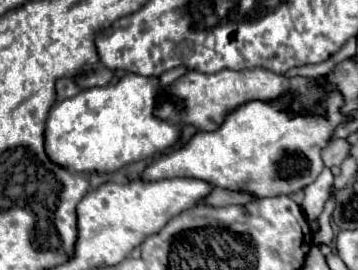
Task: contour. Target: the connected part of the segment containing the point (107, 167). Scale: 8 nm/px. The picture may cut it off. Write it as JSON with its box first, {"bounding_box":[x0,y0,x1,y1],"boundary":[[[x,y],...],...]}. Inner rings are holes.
{"bounding_box":[45,74,179,174],"boundary":[[[129,74],[119,80],[119,84],[109,84],[103,88],[89,88],[79,92],[73,98],[57,102],[49,110],[49,118],[45,122],[45,152],[61,168],[83,172],[83,174],[111,174],[123,168],[125,164],[151,158],[153,154],[161,154],[165,148],[173,146],[179,140],[179,124],[169,124],[167,120],[159,120],[153,116],[153,108],[159,100],[161,86],[157,78],[145,78],[137,74]]]}

